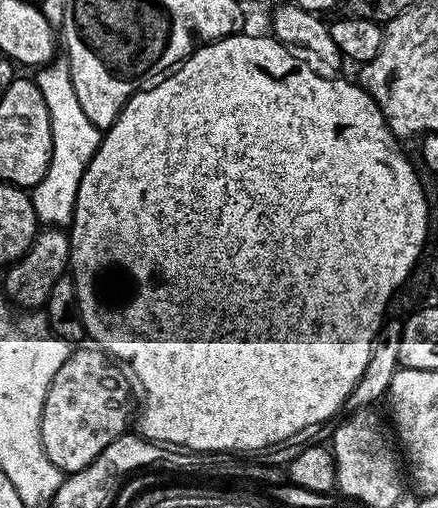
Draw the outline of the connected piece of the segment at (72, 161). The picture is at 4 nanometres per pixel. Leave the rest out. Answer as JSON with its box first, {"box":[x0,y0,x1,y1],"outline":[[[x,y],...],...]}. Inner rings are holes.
{"box":[30,61,101,228],"outline":[[[52,61],[36,74],[39,75],[34,75],[33,81],[41,88],[41,96],[45,96],[45,108],[49,108],[51,159],[45,176],[30,191],[31,203],[44,227],[63,228],[75,217],[77,188],[81,188],[81,176],[97,152],[101,132],[93,120],[85,116],[81,103],[77,101],[77,92],[73,92],[71,68],[66,61]]]}

